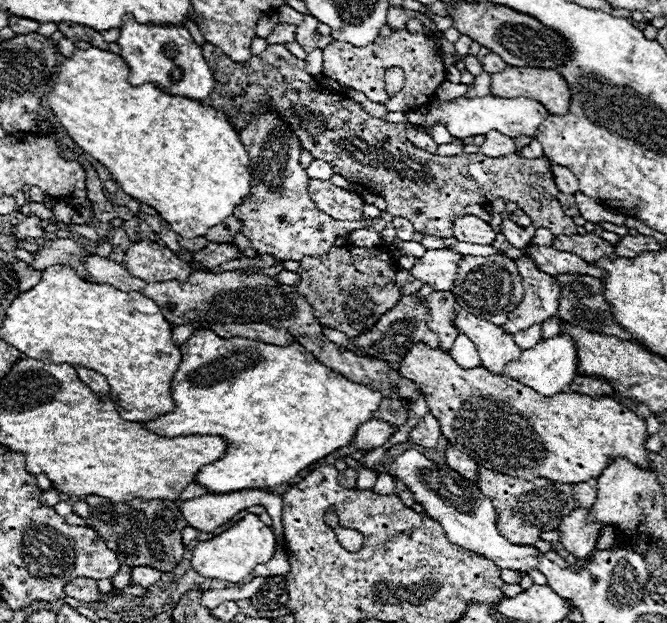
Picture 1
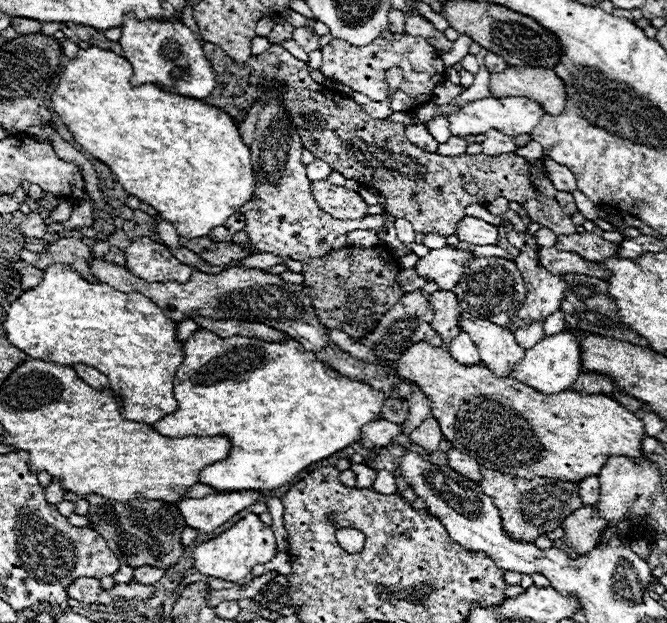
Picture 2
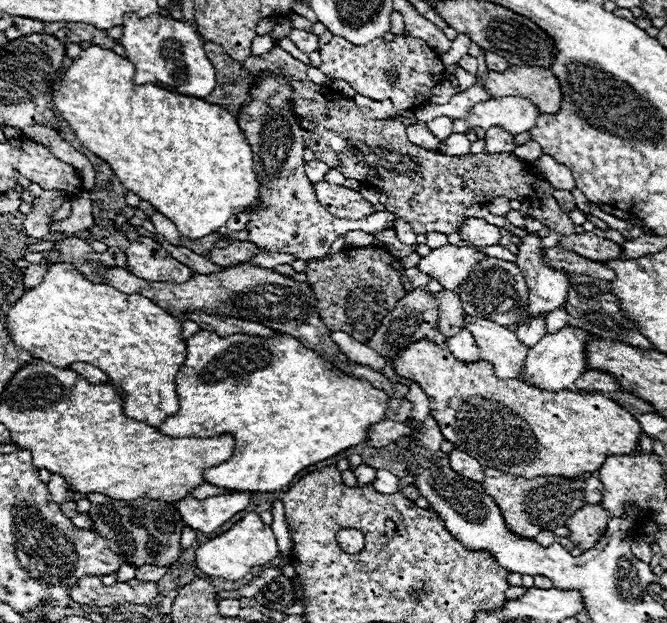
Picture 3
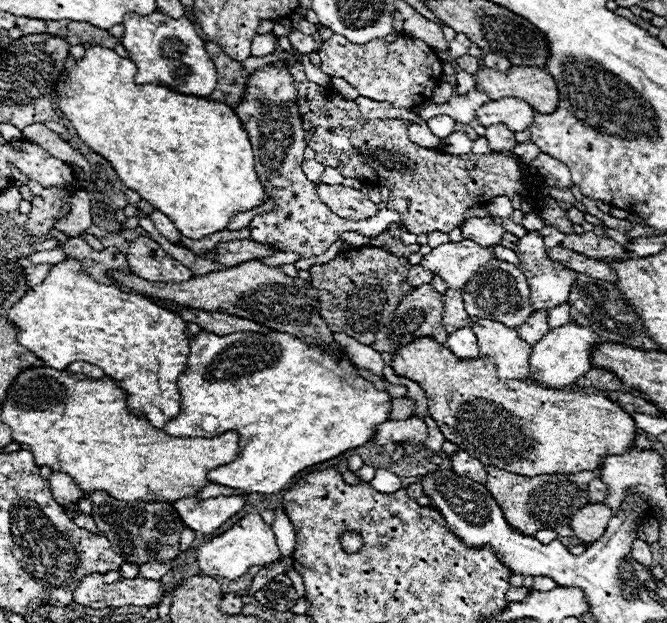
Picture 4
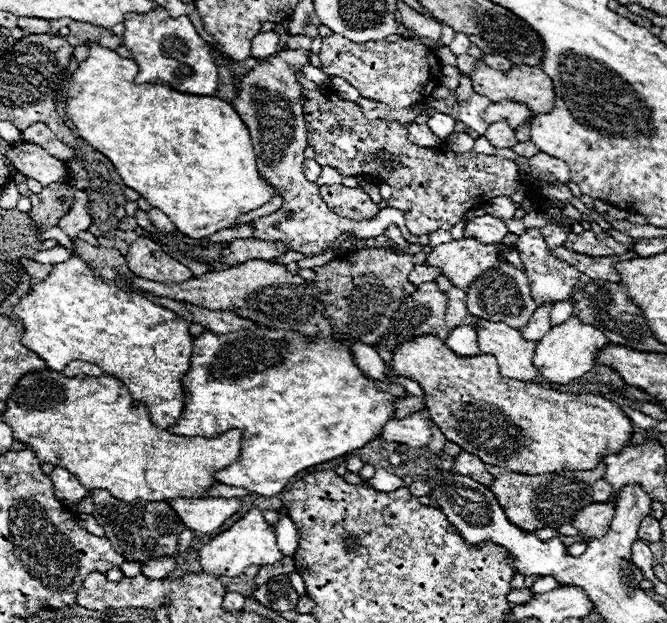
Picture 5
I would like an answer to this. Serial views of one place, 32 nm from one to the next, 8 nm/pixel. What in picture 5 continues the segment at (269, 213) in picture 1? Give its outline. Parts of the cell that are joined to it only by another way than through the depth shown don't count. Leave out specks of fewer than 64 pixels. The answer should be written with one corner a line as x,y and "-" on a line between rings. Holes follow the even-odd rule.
294,50
294,52
280,52
272,56
268,62
258,64
252,72
248,72
240,82
240,94
236,98
236,112
246,124
250,132
252,146
256,150
256,166
260,176
268,176
268,184
274,188
276,196
282,196
282,208
274,214
256,218
252,238
270,240
270,242
284,242
290,250
300,252
304,256
322,254
328,244
332,244
340,234
356,234
360,238
376,238
380,236
390,224
396,224
402,236
410,236
404,216
394,208
392,212
382,210
378,218
354,222
346,220
322,202
318,194
318,186
306,180
302,172
304,162
304,148
306,142
306,128
304,128
304,114
300,106
300,84
296,82
294,70
300,70
308,62
308,52

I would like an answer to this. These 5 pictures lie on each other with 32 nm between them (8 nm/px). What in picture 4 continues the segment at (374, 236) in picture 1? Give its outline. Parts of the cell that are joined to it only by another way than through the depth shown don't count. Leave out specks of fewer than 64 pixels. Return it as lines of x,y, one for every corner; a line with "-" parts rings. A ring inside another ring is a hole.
345,232
339,239
351,246
361,247
368,245
371,238
363,236
357,232

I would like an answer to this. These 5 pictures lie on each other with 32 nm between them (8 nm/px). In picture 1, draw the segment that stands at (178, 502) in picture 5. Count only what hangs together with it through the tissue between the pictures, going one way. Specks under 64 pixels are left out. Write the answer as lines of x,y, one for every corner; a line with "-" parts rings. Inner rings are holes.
240,490
236,494
222,494
222,496
206,494
206,496
200,496
200,498
192,498
192,500
182,502
180,504
180,510
182,510
188,526
192,526
196,530
202,530
202,532
212,532
214,528
222,526
234,514
238,514
240,510
246,510
248,506
264,506
266,508
266,512
272,518
272,526
276,526
278,546
284,548
284,538
282,538
282,534
284,534
284,528
282,528
282,496
276,494
276,492
268,492
268,490

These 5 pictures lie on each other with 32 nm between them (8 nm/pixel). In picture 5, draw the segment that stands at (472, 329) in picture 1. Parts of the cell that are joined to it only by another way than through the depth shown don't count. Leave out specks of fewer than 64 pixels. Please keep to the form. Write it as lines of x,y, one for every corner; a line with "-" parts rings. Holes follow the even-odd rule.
480,320
476,334
480,352
492,354
496,358
502,378
542,382
536,368
532,366
536,344
524,340
516,328
510,328
504,322

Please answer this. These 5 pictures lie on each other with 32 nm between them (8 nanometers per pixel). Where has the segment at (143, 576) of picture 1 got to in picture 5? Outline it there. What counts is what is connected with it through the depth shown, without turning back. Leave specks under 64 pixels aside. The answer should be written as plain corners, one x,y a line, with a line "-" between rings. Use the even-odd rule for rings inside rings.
162,558
162,560
148,560
142,566
142,574
152,580
160,580
168,576
176,568
176,558

